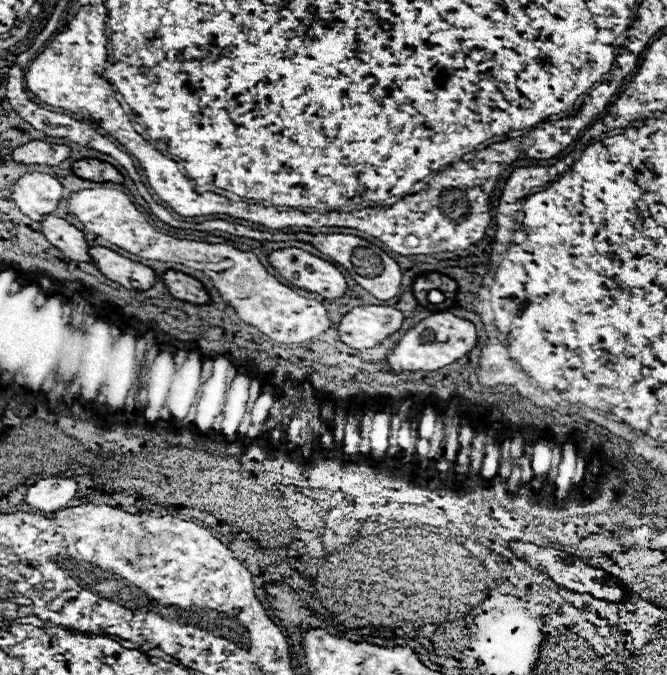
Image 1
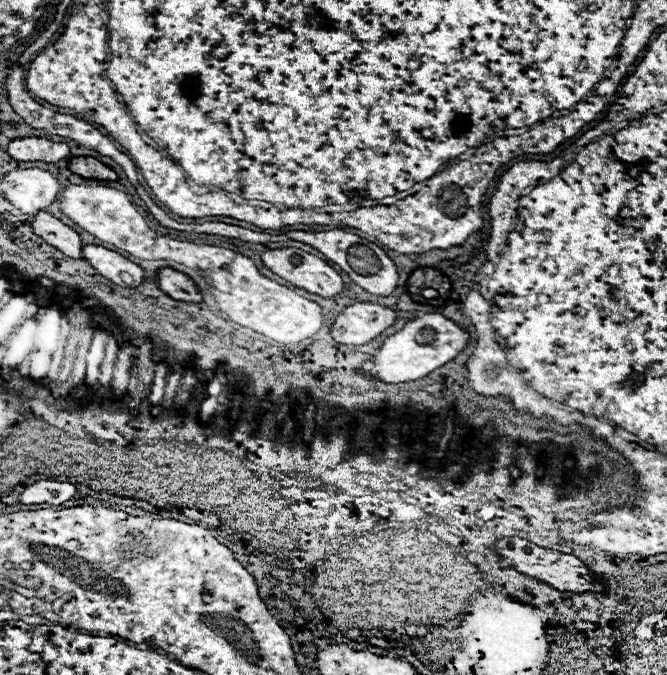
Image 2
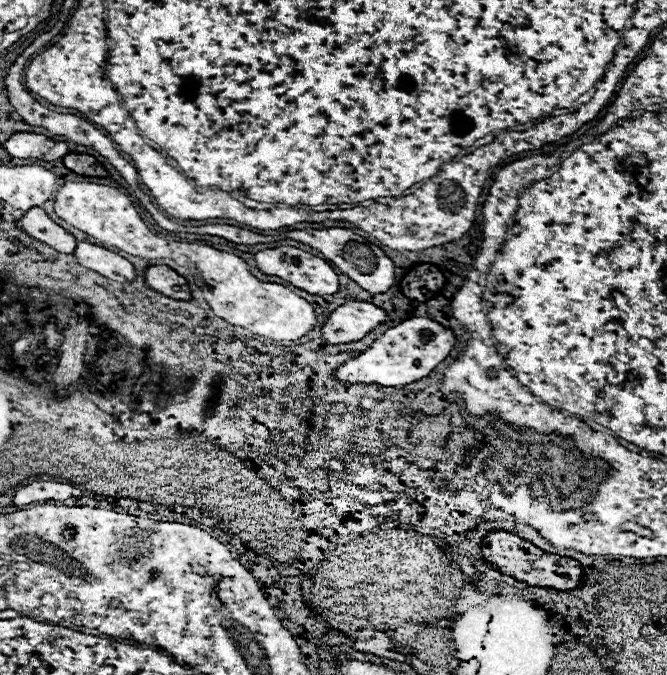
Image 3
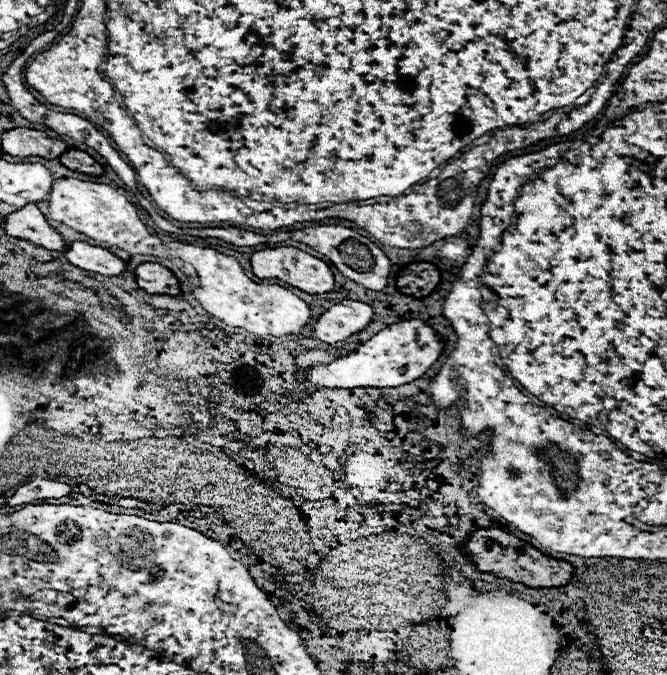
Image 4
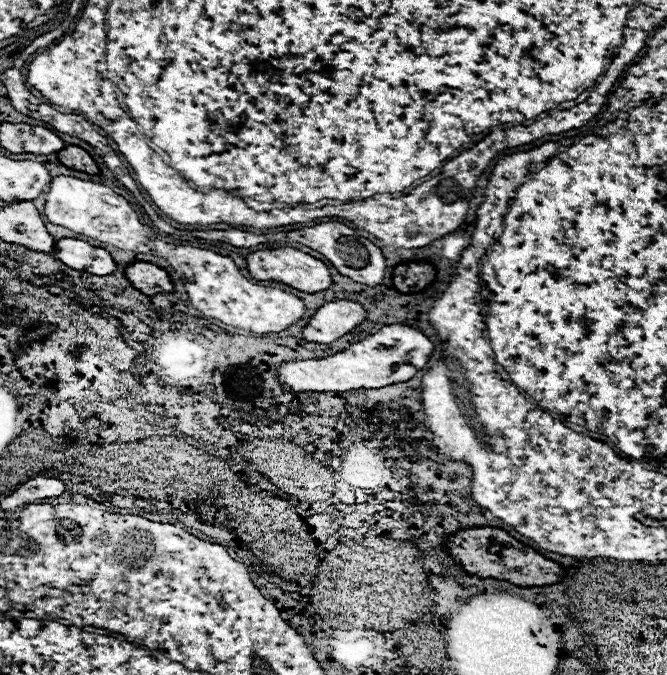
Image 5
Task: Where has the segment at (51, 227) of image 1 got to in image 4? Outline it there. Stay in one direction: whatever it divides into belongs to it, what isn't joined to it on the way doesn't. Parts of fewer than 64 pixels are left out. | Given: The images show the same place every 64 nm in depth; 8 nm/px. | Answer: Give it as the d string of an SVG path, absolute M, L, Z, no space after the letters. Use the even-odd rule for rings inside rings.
M28 204L26 208L10 214L4 220L4 230L10 236L16 236L20 240L30 240L38 246L44 246L48 250L64 252L68 250L68 242L62 238L62 234L48 226L46 216L40 212L36 204Z

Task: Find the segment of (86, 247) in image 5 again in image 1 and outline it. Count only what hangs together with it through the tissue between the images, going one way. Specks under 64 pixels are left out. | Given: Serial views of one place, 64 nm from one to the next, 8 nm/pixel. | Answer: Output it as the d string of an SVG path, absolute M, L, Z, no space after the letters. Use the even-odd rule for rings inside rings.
M94 246L90 248L90 256L94 258L94 266L110 280L122 284L128 290L150 290L156 282L158 282L158 274L140 264L140 262L132 262L124 256L120 256L114 250L108 250L104 246Z

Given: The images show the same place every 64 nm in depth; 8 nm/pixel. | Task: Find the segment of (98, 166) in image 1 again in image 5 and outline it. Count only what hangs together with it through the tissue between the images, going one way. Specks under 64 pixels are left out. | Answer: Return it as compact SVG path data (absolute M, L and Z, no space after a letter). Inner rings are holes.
M66 146L56 156L68 168L74 168L74 170L80 170L80 172L86 172L86 174L100 174L100 168L92 160L92 156L86 150L78 148L78 146Z

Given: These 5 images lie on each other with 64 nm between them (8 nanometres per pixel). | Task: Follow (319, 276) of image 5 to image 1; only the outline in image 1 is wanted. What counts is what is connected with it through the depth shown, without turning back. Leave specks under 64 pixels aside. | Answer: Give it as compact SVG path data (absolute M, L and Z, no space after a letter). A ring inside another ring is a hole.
M300 248L274 250L268 260L290 284L316 292L326 300L340 298L348 290L346 278L336 266Z

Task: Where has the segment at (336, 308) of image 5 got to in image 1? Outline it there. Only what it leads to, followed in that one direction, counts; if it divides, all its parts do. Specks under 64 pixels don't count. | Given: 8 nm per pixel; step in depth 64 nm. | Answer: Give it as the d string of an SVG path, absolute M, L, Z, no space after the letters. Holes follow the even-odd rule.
M356 306L340 320L338 334L344 344L366 350L392 336L402 322L402 312L392 306Z

